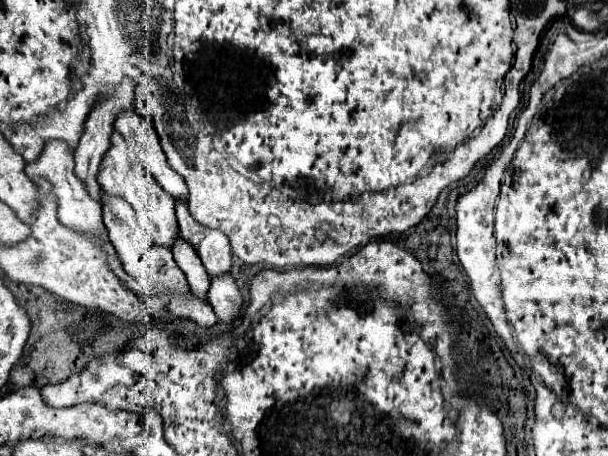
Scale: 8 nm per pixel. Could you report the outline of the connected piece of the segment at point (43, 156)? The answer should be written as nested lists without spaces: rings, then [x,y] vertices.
[[[49,140],[43,146],[43,152],[39,154],[39,158],[35,162],[25,164],[25,174],[31,180],[41,176],[41,178],[47,178],[53,184],[53,192],[55,192],[55,198],[57,198],[57,204],[59,204],[57,216],[65,226],[81,230],[81,232],[91,232],[95,236],[105,238],[107,230],[105,230],[105,224],[103,224],[103,218],[101,218],[101,204],[93,202],[93,198],[89,198],[89,194],[85,194],[85,182],[81,182],[81,178],[77,178],[73,174],[73,154],[75,154],[75,150],[67,142]]]

